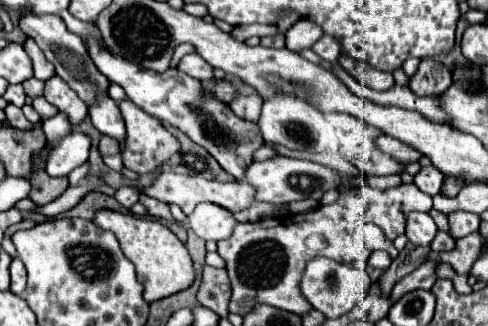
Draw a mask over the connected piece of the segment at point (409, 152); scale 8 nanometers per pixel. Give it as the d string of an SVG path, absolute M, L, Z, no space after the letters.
M381 135L381 137L377 139L377 145L379 145L381 151L387 151L391 157L399 159L401 163L417 163L417 161L423 157L423 153L419 153L419 151L413 149L413 147L409 147L407 143L401 143L401 141L395 139L395 137Z

